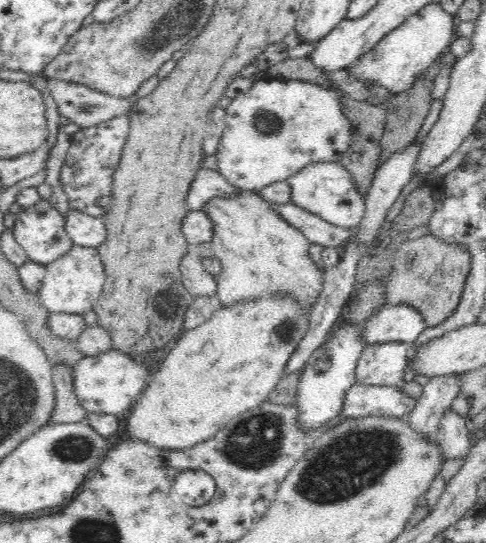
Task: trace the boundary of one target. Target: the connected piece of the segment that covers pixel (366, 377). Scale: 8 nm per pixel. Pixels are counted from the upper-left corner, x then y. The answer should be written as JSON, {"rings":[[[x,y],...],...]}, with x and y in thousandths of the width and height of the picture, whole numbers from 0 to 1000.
{"rings":[[[819,628],[753,635],[733,670],[733,703],[774,711],[823,711],[831,703],[844,643],[835,632]]]}

